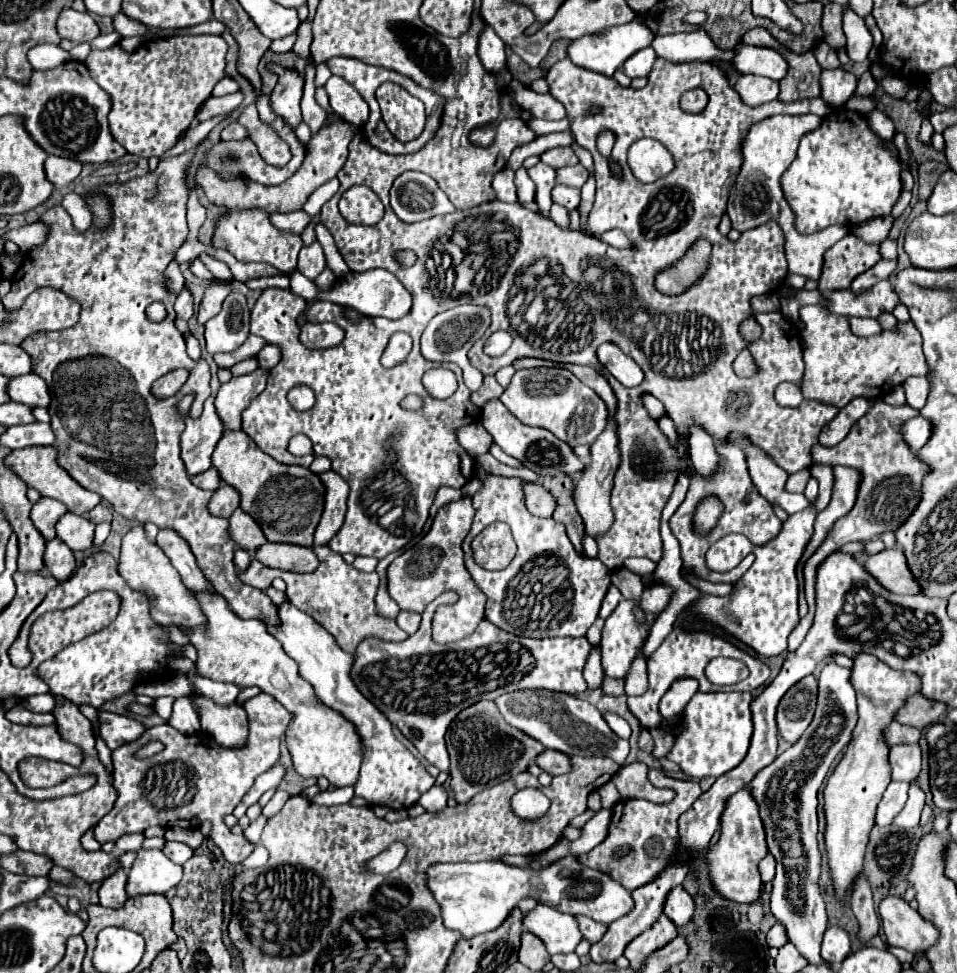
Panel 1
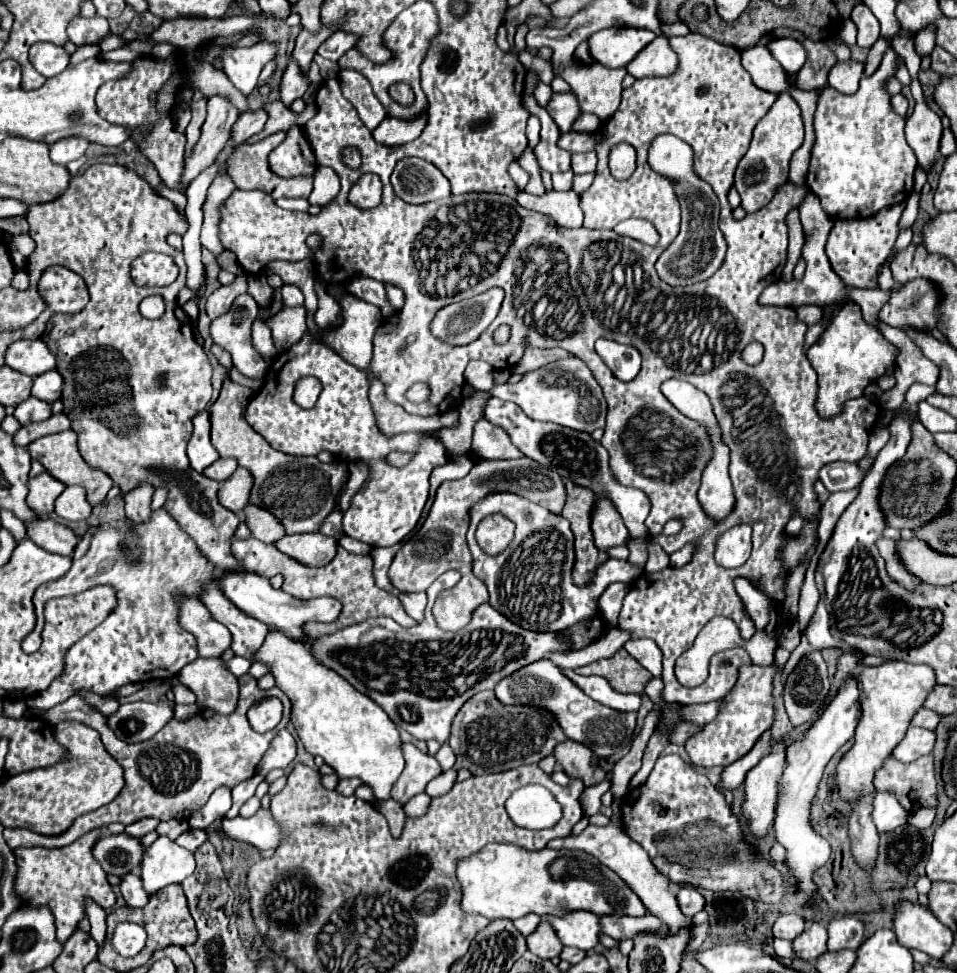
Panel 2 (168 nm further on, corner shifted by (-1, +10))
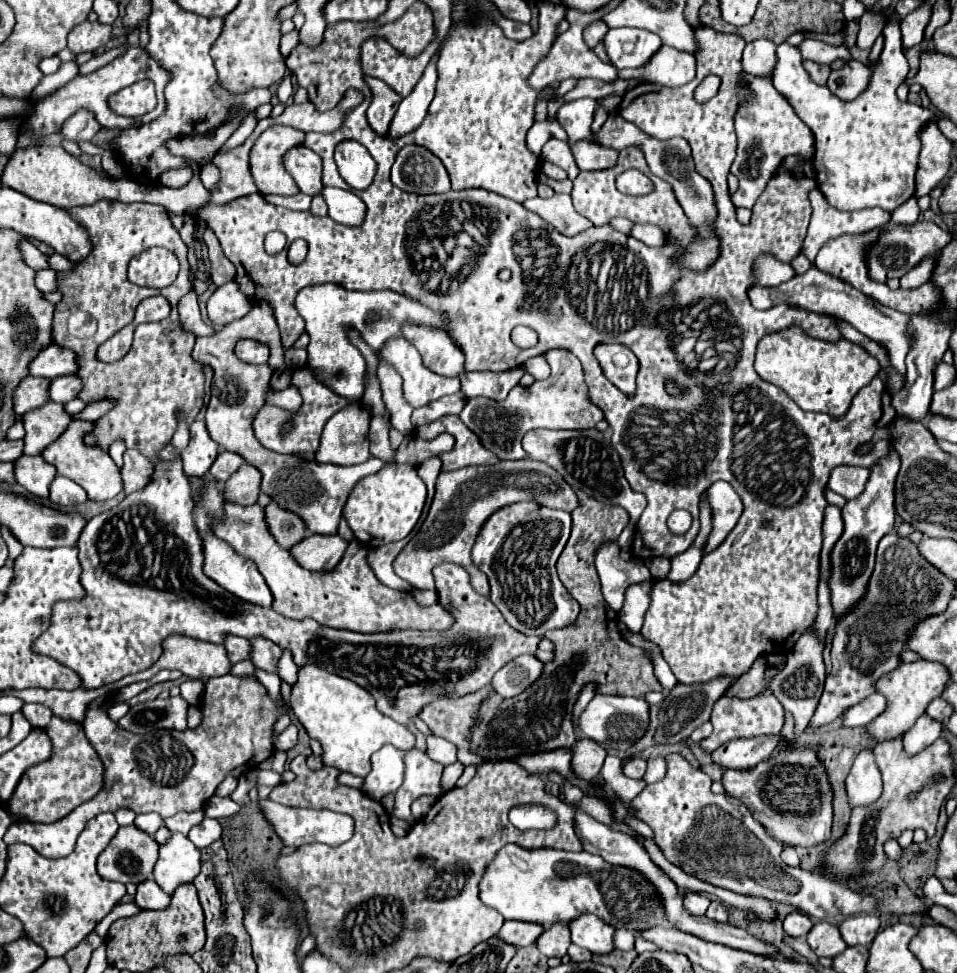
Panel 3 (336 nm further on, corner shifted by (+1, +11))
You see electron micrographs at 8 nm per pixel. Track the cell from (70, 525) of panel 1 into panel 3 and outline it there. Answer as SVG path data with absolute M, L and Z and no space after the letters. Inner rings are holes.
M56 475L50 485L50 501L60 507L70 507L70 505L86 503L88 497L80 485L76 485L74 481L70 481L62 475Z

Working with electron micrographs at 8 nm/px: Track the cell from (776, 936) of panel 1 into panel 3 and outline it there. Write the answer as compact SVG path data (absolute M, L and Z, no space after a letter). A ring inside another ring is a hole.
M790 913L786 919L784 919L784 931L792 937L804 937L808 935L808 931L812 929L812 919L804 913Z

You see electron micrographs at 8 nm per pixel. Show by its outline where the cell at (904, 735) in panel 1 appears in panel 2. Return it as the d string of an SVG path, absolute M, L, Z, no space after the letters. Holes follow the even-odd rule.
M920 708L912 718L912 726L922 726L926 730L934 730L938 726L938 722L940 722L940 716L926 708Z

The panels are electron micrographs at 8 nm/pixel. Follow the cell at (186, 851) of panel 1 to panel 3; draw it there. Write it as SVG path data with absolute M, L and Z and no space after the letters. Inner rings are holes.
M206 817L200 825L192 827L190 833L188 833L190 841L192 841L196 847L200 847L200 849L212 845L214 841L218 841L220 835L222 835L222 827L220 827L220 823L218 823L216 819L208 819L208 817Z

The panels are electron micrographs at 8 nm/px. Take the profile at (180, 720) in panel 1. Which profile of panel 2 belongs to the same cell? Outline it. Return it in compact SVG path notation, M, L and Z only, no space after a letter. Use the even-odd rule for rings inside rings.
M182 684L174 686L174 704L194 704L196 696Z

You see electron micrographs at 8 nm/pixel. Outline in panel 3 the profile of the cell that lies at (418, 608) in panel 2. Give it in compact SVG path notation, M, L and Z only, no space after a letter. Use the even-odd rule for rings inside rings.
M432 589L432 591L412 591L412 595L414 595L414 599L420 603L420 605L434 605L436 601L438 601L438 597L436 597L436 591Z

